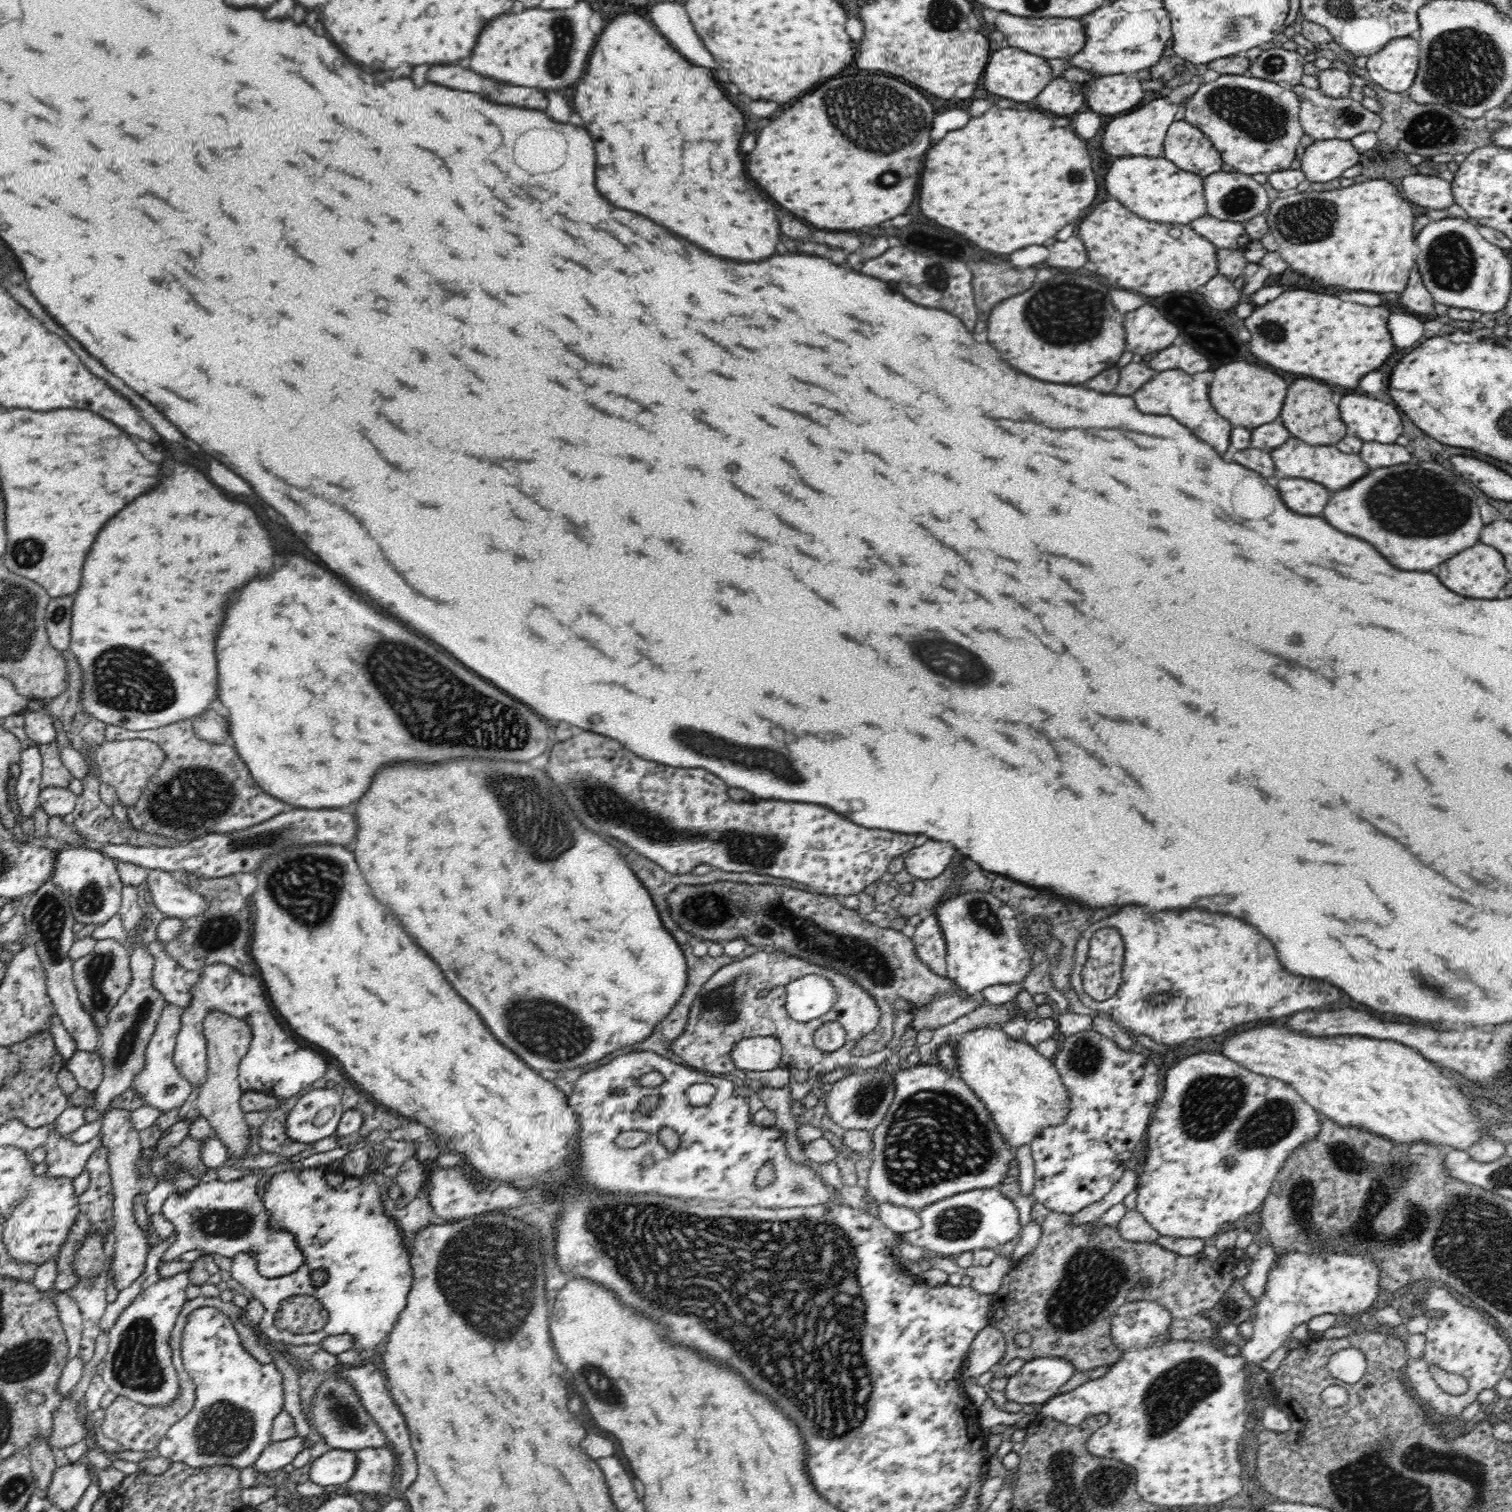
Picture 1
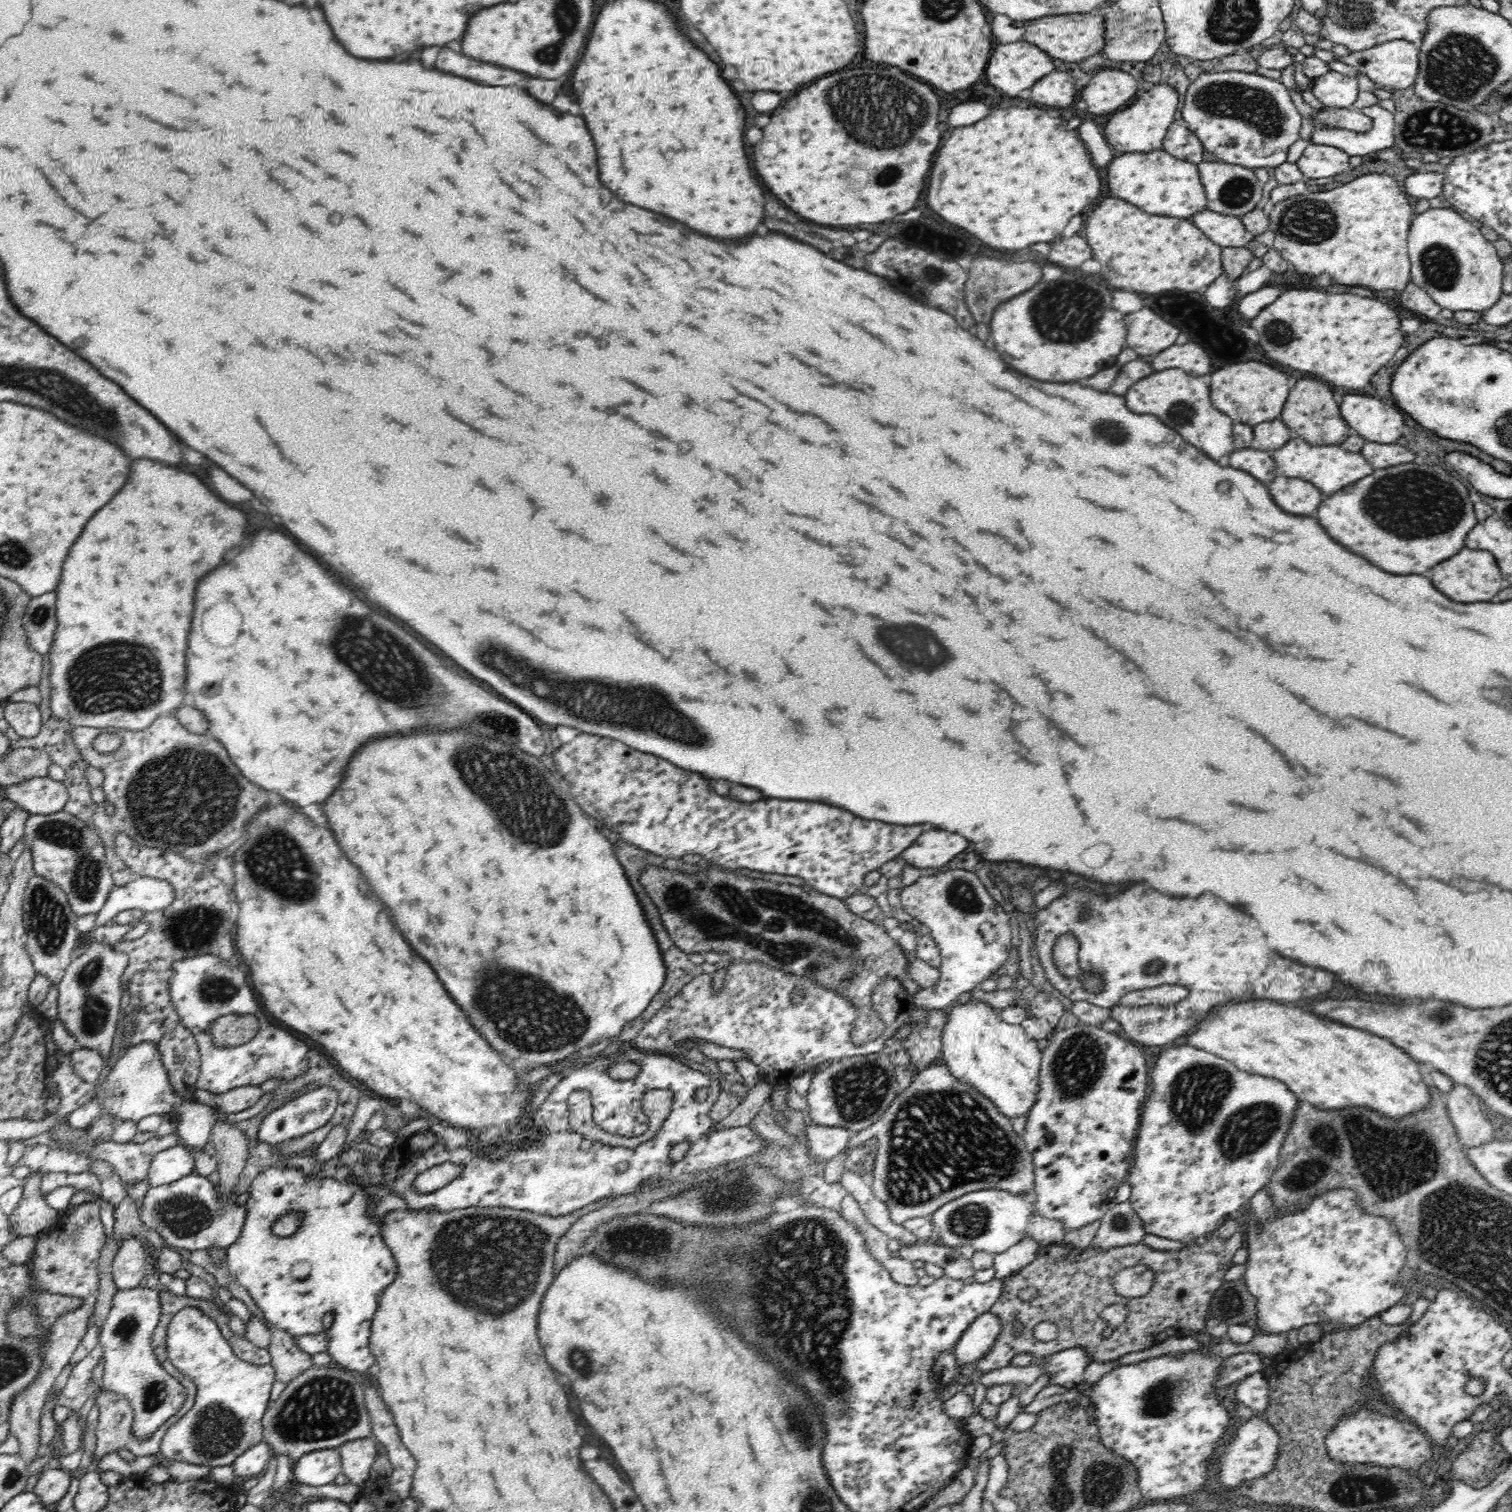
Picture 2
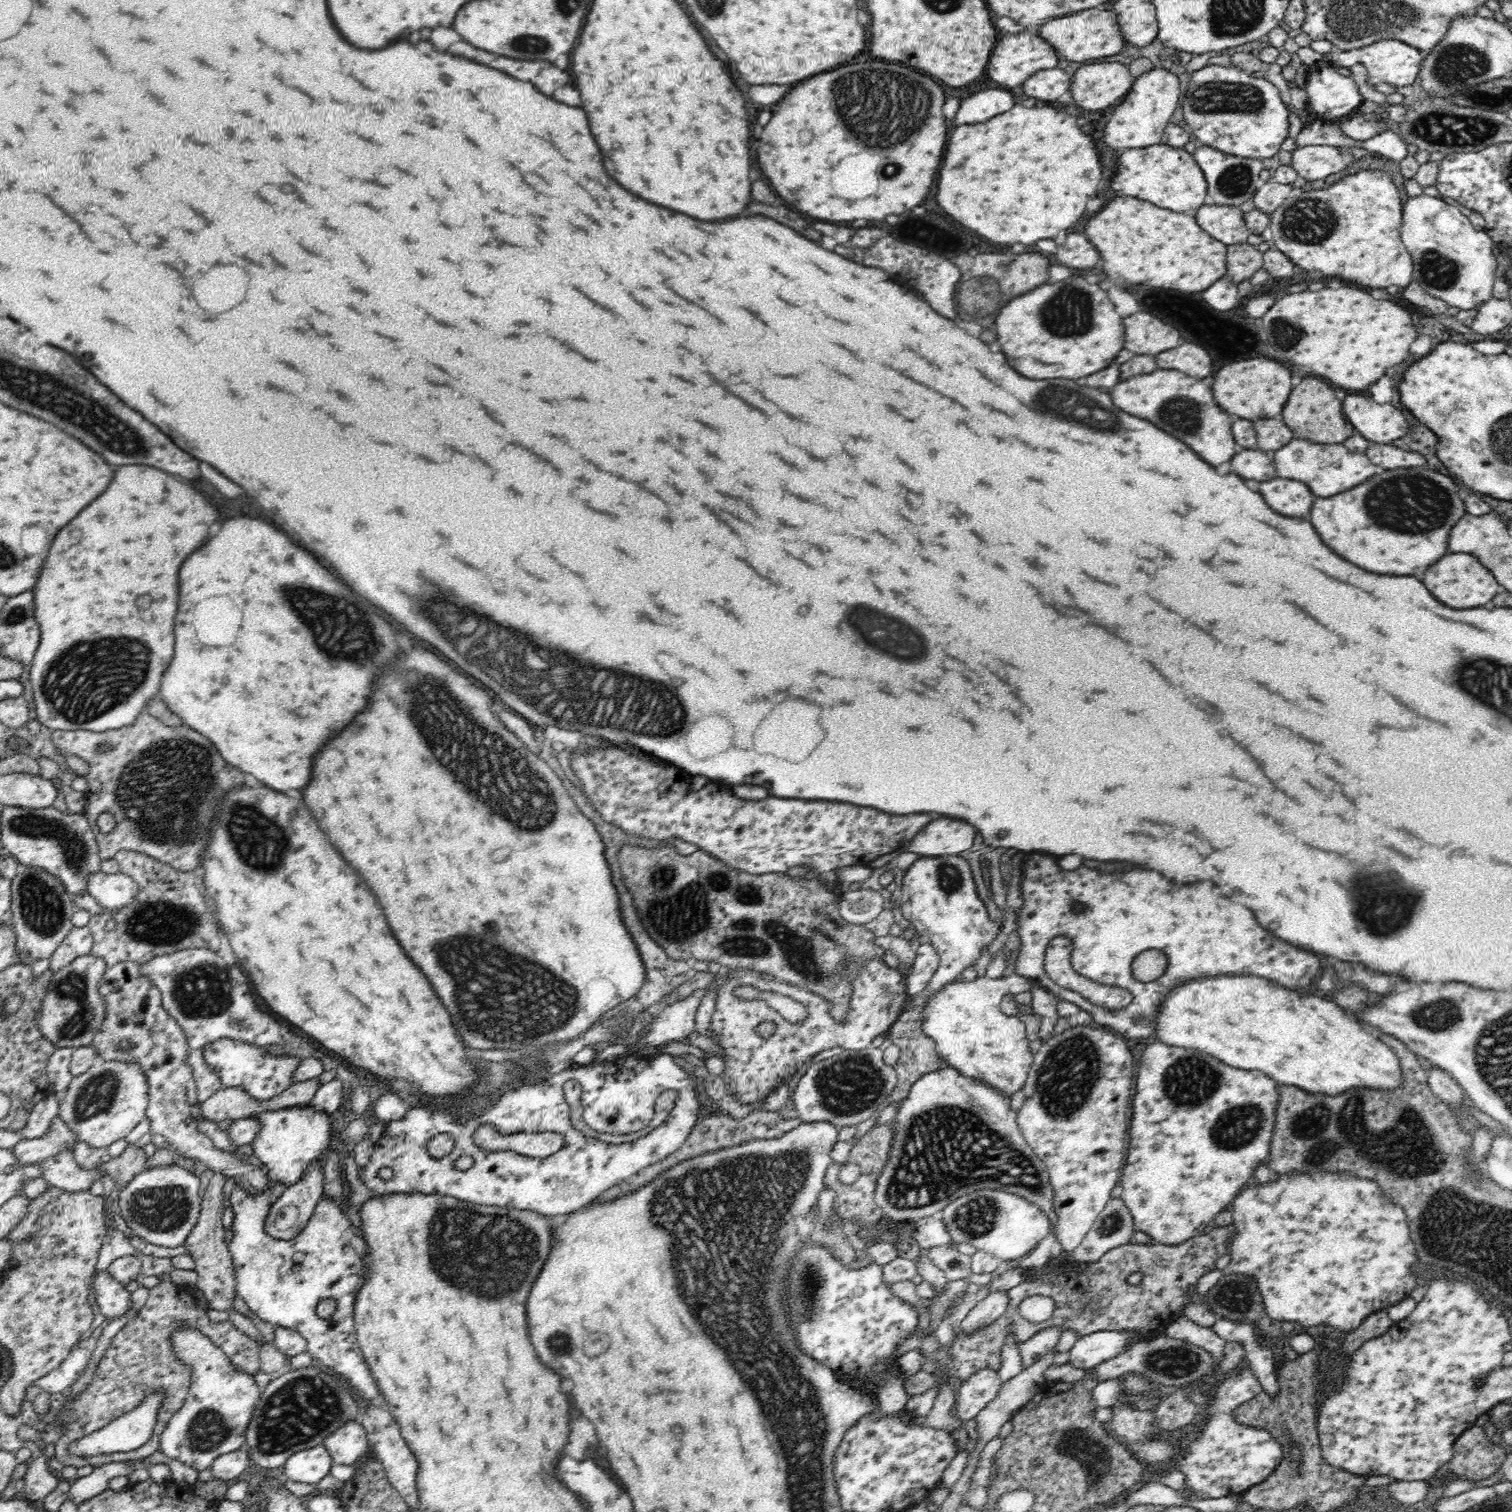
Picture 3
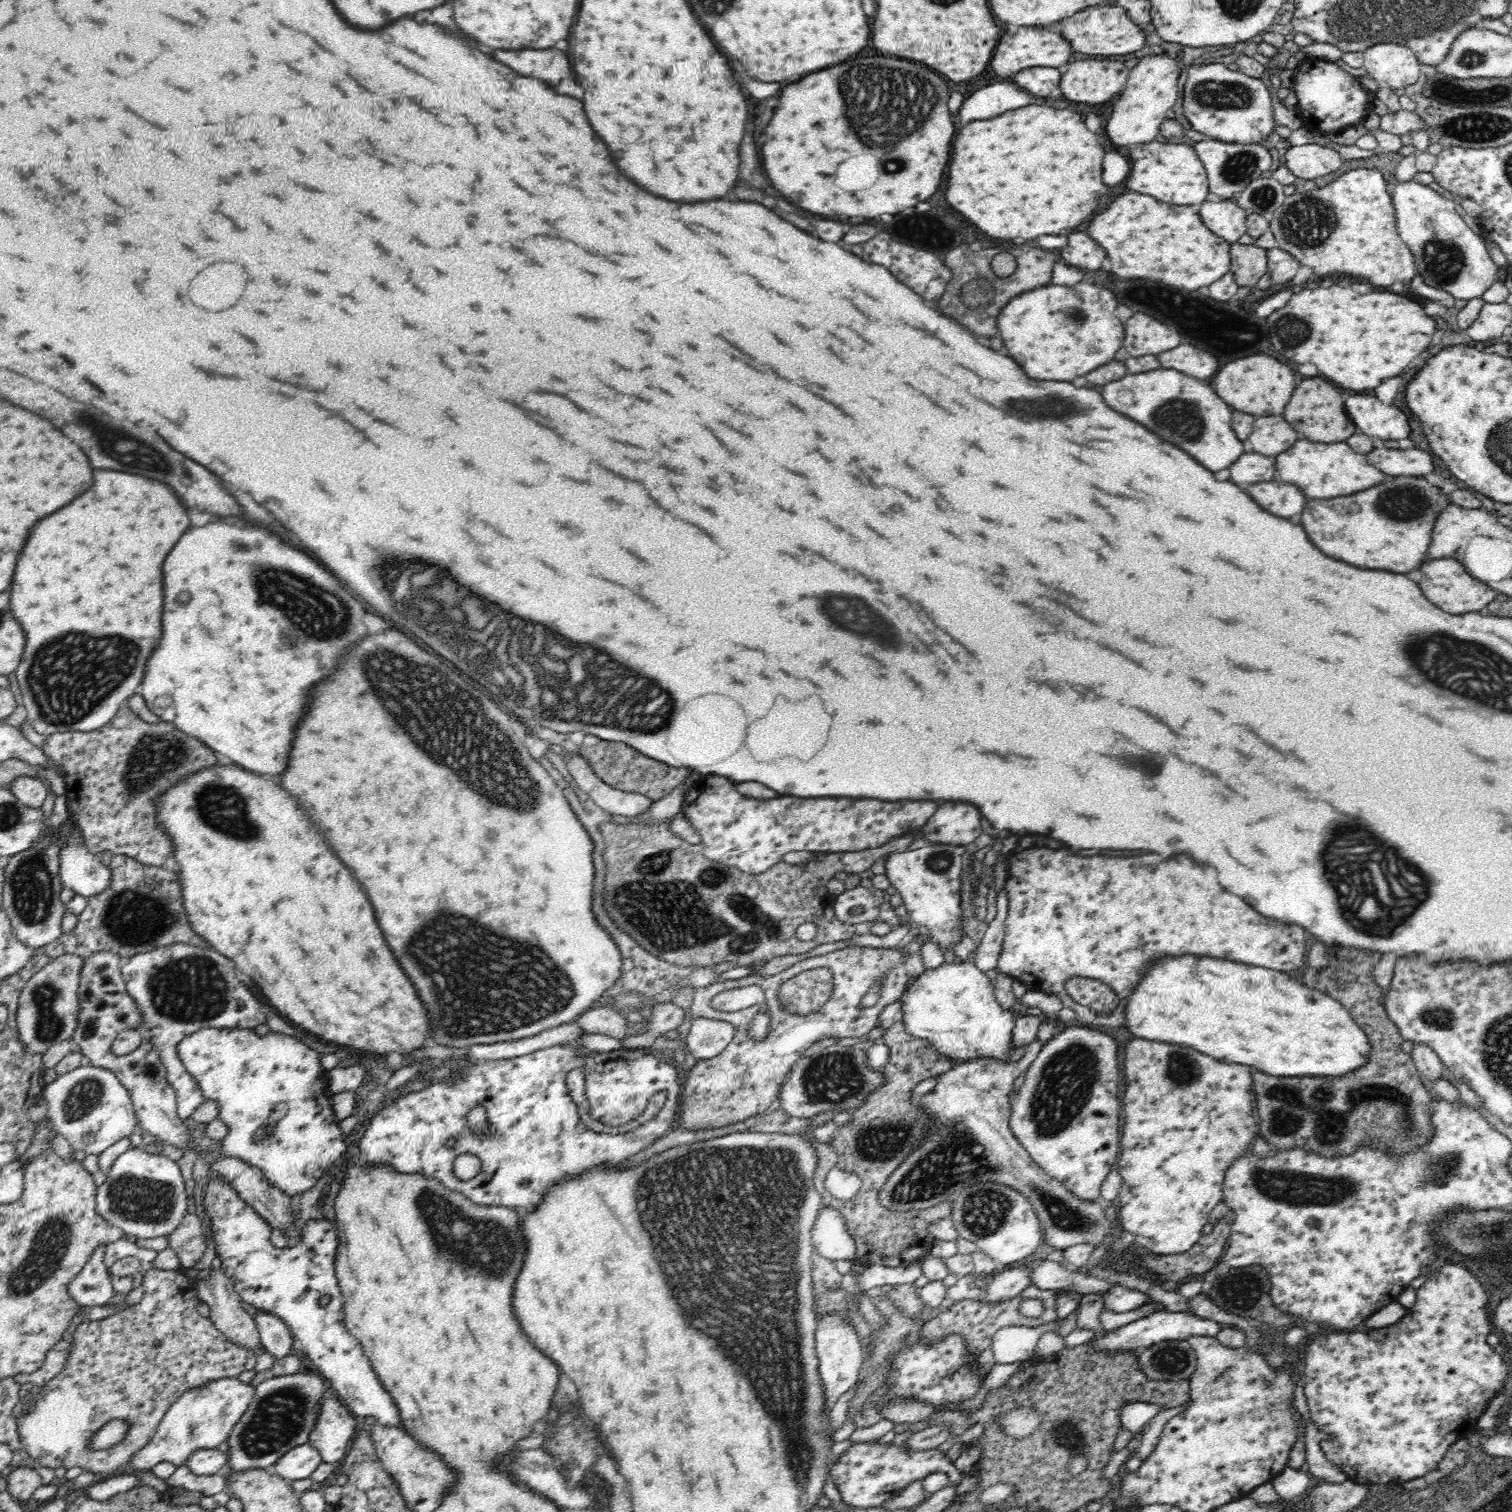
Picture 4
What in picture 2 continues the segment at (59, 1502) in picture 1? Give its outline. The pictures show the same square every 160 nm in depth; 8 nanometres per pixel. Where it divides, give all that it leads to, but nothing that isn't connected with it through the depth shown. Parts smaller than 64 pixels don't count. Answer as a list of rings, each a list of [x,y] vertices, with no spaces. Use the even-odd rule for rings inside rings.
[[[49,1468],[40,1472],[32,1492],[46,1504],[56,1504],[68,1492],[72,1480],[68,1470]]]

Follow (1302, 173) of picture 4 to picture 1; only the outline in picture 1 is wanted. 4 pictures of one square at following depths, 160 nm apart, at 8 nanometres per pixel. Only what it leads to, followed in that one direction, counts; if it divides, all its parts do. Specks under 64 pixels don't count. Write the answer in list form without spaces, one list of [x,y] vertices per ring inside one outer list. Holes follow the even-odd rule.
[[[1349,140],[1314,141],[1300,157],[1301,169],[1310,182],[1330,182],[1359,162],[1360,153]]]

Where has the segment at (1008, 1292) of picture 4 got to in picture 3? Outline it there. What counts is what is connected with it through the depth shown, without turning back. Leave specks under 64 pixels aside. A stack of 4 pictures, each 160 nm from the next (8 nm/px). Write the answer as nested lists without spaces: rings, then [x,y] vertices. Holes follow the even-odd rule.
[[[992,1291],[982,1301],[978,1301],[960,1324],[964,1333],[974,1333],[990,1325],[1006,1310],[1010,1297],[1008,1291]]]

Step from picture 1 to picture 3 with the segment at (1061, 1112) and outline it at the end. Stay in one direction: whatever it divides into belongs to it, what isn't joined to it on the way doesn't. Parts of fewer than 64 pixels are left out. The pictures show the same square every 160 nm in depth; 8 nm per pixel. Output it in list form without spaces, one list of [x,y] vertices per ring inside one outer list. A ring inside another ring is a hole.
[[[986,975],[976,976],[974,980],[950,982],[936,992],[930,992],[926,1004],[920,1008],[922,1031],[935,1042],[938,1055],[945,1060],[951,1068],[960,1071],[960,1074],[977,1078],[1005,1094],[1014,1094],[1023,1088],[1033,1062],[1033,1055],[1028,1049],[1025,1024],[1017,1016],[1006,1015],[1000,1009],[1000,1000],[1006,994],[1018,994],[1030,991],[1032,981],[1028,977],[1009,975],[1002,978],[988,978]]]

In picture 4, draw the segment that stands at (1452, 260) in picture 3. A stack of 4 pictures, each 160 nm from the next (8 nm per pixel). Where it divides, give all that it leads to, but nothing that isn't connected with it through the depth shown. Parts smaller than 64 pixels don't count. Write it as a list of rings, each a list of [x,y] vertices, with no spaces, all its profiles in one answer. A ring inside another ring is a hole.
[[[1398,180],[1396,184],[1389,187],[1392,206],[1396,208],[1396,222],[1398,222],[1400,238],[1410,246],[1412,254],[1416,256],[1418,272],[1426,276],[1426,284],[1441,288],[1452,294],[1454,298],[1464,298],[1467,301],[1471,298],[1480,298],[1497,281],[1498,267],[1486,251],[1485,236],[1475,234],[1470,226],[1466,225],[1455,200],[1446,199],[1444,195],[1434,191],[1428,185],[1413,180]]]

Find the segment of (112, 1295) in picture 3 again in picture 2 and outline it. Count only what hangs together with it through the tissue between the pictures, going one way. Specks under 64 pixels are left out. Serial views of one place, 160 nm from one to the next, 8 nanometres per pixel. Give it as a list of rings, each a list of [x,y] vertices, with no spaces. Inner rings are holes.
[[[160,1286],[152,1290],[140,1287],[118,1289],[99,1336],[104,1356],[102,1387],[113,1390],[130,1402],[133,1408],[130,1436],[136,1441],[148,1440],[176,1414],[187,1398],[180,1381],[160,1367],[152,1349],[152,1334],[159,1324],[161,1311],[158,1290]]]

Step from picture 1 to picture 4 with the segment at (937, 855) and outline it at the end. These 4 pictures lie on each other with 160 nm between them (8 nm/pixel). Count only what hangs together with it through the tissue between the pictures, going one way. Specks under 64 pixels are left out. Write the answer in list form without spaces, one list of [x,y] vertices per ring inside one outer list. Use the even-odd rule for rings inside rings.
[[[948,801],[922,827],[931,842],[967,846],[982,834],[980,820],[976,806]]]

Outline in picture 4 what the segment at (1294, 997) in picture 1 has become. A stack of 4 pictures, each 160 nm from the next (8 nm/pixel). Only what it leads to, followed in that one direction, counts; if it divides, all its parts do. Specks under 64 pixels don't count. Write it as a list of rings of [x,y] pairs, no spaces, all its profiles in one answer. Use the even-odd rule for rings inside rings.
[[[1024,834],[1018,840],[1018,848],[1012,850],[1012,854],[1006,852],[1007,862],[1007,878],[1005,881],[1004,891],[1008,895],[1008,915],[1004,927],[1004,942],[1002,942],[1002,952],[998,956],[998,970],[1005,972],[1014,979],[1022,982],[1028,991],[1044,992],[1059,997],[1062,1006],[1071,1008],[1076,1013],[1076,1018],[1086,1025],[1088,1028],[1096,1028],[1097,1026],[1124,1026],[1124,1011],[1121,1005],[1116,1006],[1116,1010],[1101,1014],[1092,1010],[1089,1006],[1080,1005],[1076,1002],[1068,991],[1065,984],[1067,980],[1074,977],[1082,977],[1087,979],[1099,980],[1110,987],[1110,991],[1114,991],[1118,999],[1124,1001],[1126,996],[1130,996],[1130,990],[1140,982],[1140,974],[1144,972],[1144,968],[1158,956],[1180,956],[1180,954],[1200,954],[1200,956],[1212,956],[1212,958],[1223,958],[1224,960],[1233,960],[1234,962],[1243,962],[1244,964],[1253,964],[1272,970],[1282,970],[1284,972],[1292,972],[1304,966],[1304,952],[1306,952],[1306,932],[1299,924],[1280,924],[1278,920],[1268,920],[1264,916],[1260,916],[1260,912],[1256,912],[1250,904],[1246,904],[1242,898],[1226,892],[1220,884],[1218,884],[1218,874],[1214,870],[1214,866],[1202,866],[1196,864],[1190,856],[1182,856],[1182,864],[1178,862],[1162,862],[1156,854],[1142,854],[1142,856],[1128,856],[1128,858],[1114,858],[1114,856],[1080,856],[1074,854],[1076,850],[1066,848],[1062,842],[1056,842],[1054,838],[1048,836],[1036,836],[1036,834]]]

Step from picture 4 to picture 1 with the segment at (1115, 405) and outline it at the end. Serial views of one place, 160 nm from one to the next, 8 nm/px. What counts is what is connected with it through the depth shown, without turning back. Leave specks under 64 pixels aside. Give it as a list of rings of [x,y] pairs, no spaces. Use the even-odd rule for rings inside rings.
[[[1168,370],[1168,372],[1160,372],[1156,378],[1146,382],[1134,394],[1134,400],[1136,400],[1136,406],[1140,408],[1140,412],[1172,416],[1172,418],[1180,420],[1180,424],[1184,424],[1186,428],[1196,432],[1196,436],[1200,436],[1200,440],[1208,442],[1216,452],[1224,454],[1230,444],[1230,424],[1228,424],[1228,420],[1220,418],[1216,414],[1216,410],[1212,408],[1212,404],[1208,402],[1208,384],[1212,384],[1212,372],[1196,372],[1196,376],[1190,376],[1186,372]]]

